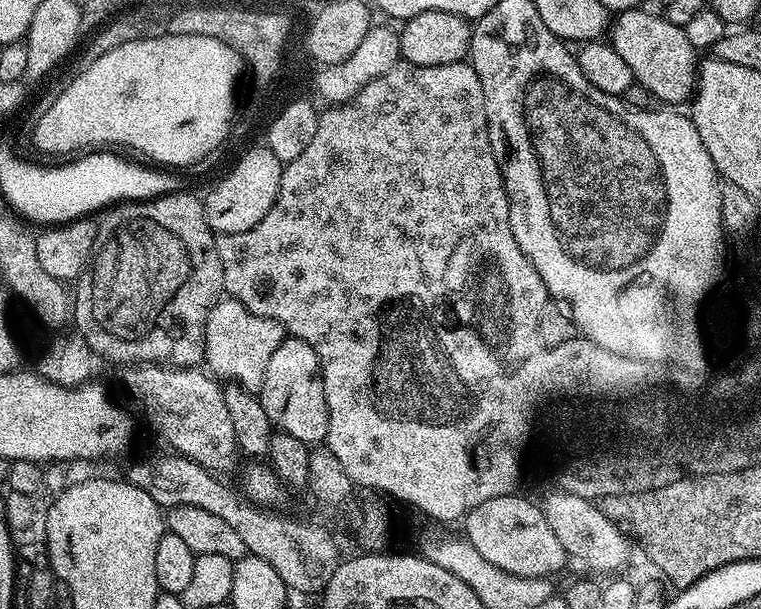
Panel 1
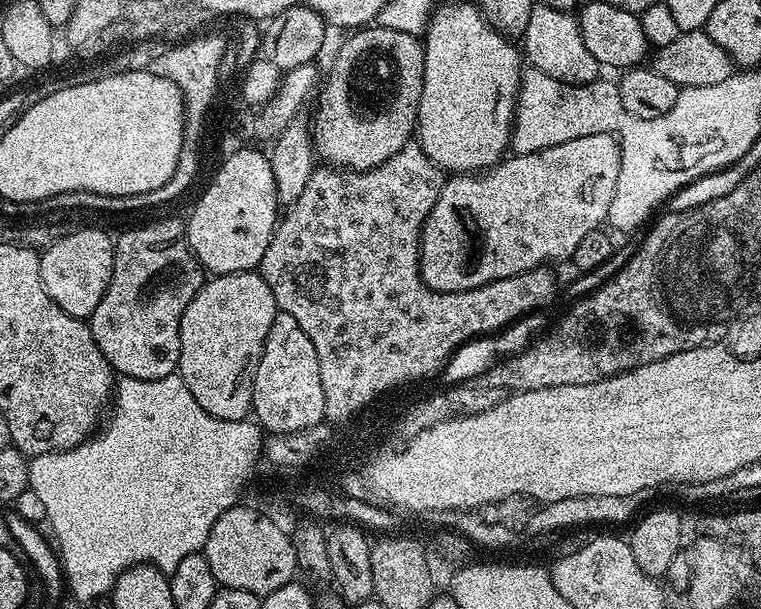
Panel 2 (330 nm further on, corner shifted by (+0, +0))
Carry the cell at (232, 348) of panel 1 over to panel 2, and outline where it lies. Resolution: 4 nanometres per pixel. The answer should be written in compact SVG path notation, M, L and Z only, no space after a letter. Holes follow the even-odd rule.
M259 271L213 275L186 306L180 323L178 375L207 415L243 420L252 412L252 383L278 309Z

